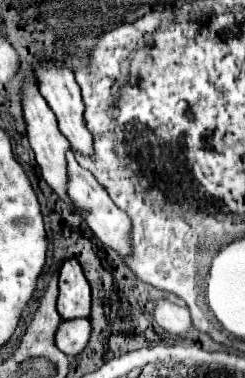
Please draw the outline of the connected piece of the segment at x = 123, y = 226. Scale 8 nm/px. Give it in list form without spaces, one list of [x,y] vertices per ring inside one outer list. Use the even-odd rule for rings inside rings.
[[[68,152],[66,158],[68,158],[68,170],[70,170],[68,194],[70,194],[70,198],[76,202],[76,206],[86,212],[86,218],[84,218],[86,224],[90,226],[90,230],[98,236],[98,240],[100,240],[104,246],[112,248],[112,250],[118,252],[122,258],[124,258],[124,256],[130,256],[130,254],[132,254],[132,244],[130,244],[132,220],[130,220],[130,216],[128,216],[124,210],[120,210],[120,208],[112,202],[112,198],[108,196],[106,188],[102,188],[102,184],[100,184],[88,170],[84,170],[84,168],[76,162],[76,158],[74,158],[72,152]]]

